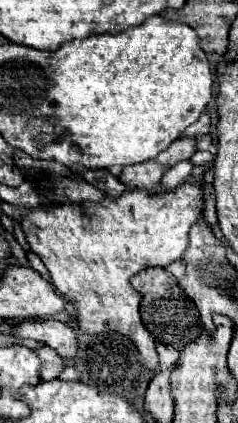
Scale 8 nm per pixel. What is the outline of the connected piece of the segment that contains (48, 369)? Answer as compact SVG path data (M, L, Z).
M48 345L40 347L38 349L38 357L42 359L42 379L44 381L50 381L50 379L56 379L60 375L60 371L66 367L64 359L58 357L58 353L54 349L50 349Z

